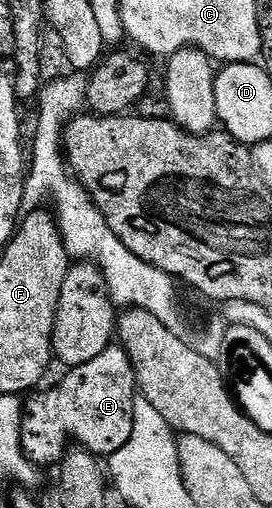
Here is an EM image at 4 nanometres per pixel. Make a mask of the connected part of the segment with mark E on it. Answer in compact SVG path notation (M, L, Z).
M122 346L106 348L93 362L72 368L66 375L52 388L32 391L23 405L23 421L19 427L21 446L36 466L58 465L72 447L71 440L76 440L80 449L86 449L96 458L109 458L133 434L137 385L133 362Z

